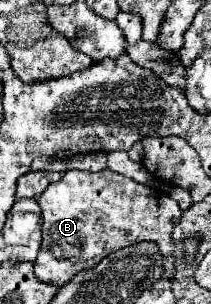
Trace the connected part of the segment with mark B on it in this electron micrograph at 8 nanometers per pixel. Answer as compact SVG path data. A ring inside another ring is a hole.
M111 169L99 173L67 171L37 201L43 209L43 245L35 261L35 275L45 283L63 287L77 273L95 267L109 253L141 241L159 245L159 253L165 257L165 271L171 271L175 265L171 231L179 223L181 209L173 199L147 185L135 183Z

